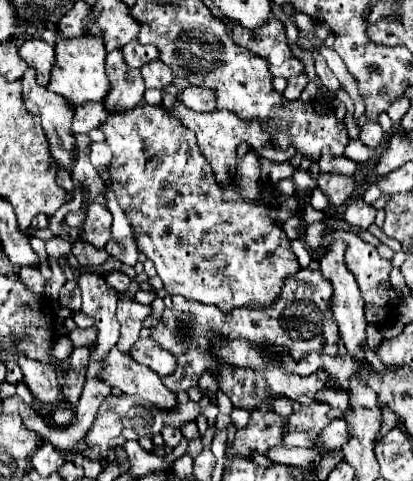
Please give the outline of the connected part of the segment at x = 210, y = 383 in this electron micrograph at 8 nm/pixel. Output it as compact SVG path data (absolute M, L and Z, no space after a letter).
M208 372L208 374L202 374L202 378L200 378L198 383L202 392L212 392L212 394L216 394L216 392L220 390L218 378L216 378L214 374L210 374L210 372Z

